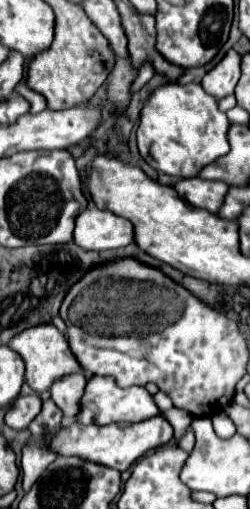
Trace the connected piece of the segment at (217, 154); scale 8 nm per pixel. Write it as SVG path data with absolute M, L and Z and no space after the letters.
M164 84L150 96L150 100L142 108L140 126L136 132L138 150L142 158L158 172L164 172L176 178L198 176L198 172L206 164L212 164L214 160L222 158L230 150L228 128L230 128L230 122L226 114L218 110L218 102L212 96L208 96L200 84Z

